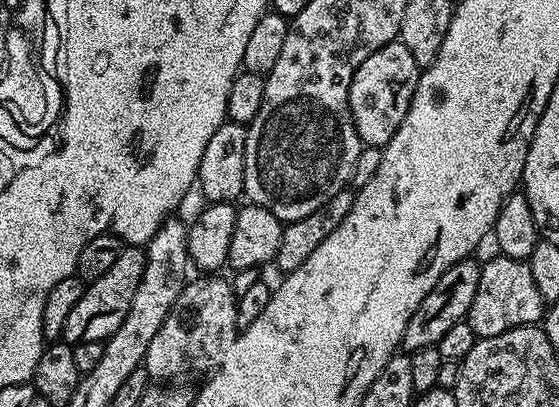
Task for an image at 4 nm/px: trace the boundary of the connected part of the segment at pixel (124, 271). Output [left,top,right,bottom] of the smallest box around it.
[63,244,146,344]

